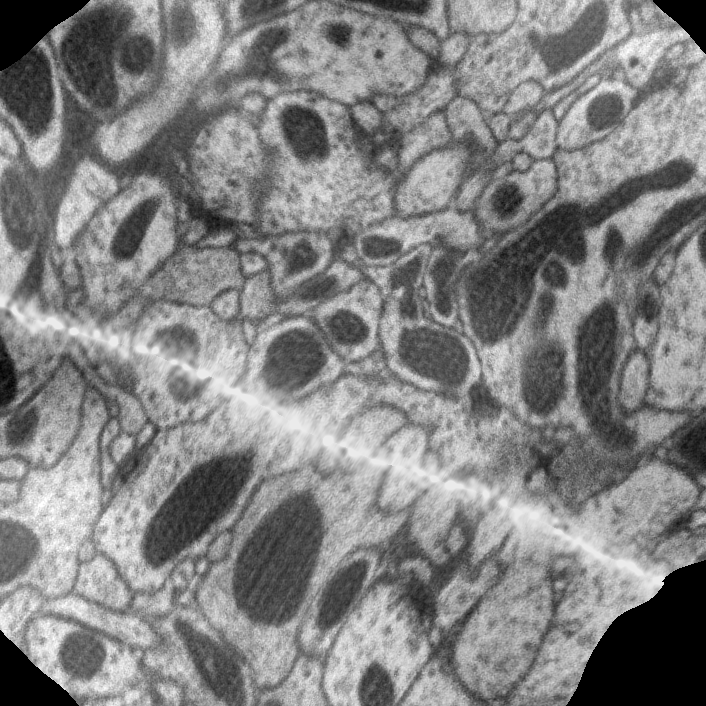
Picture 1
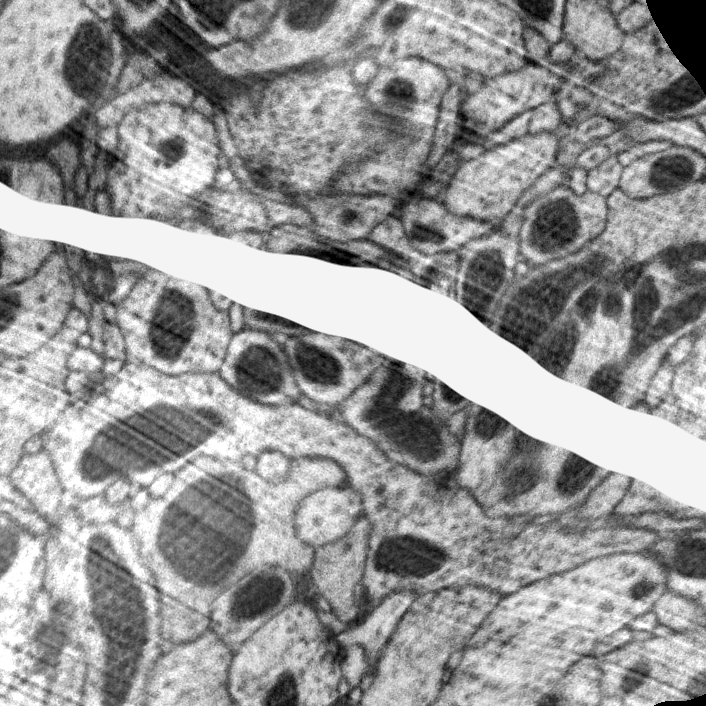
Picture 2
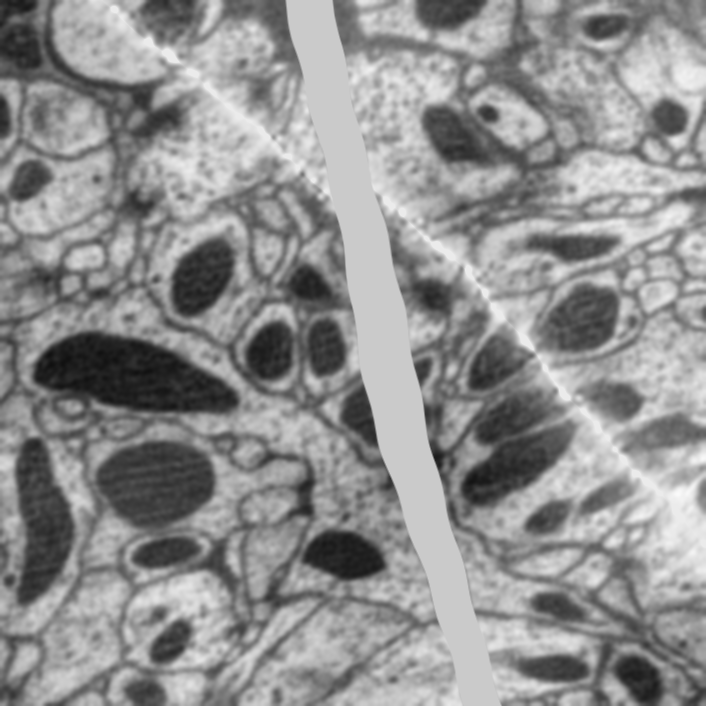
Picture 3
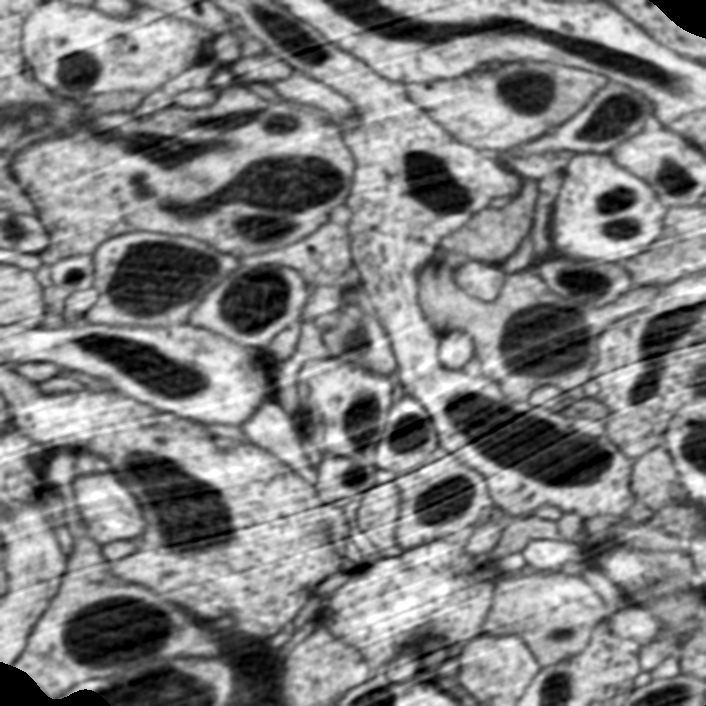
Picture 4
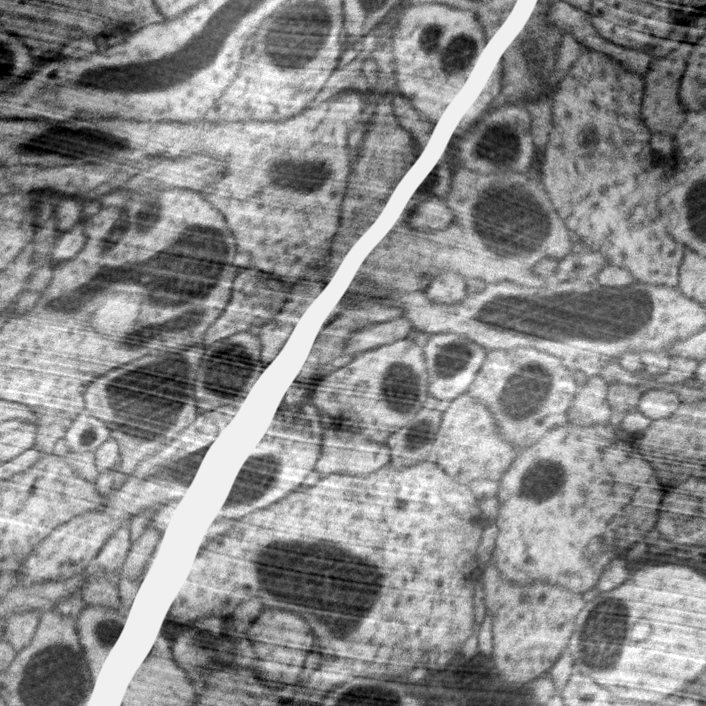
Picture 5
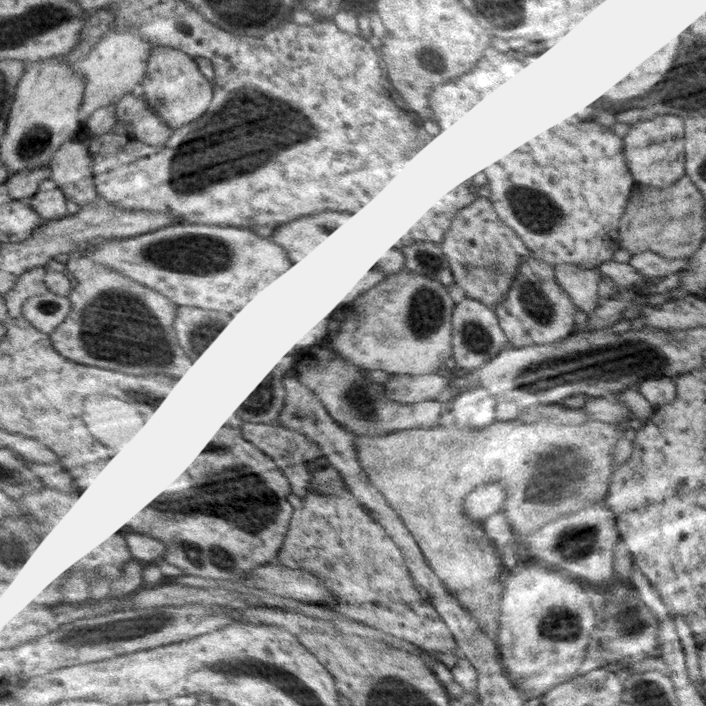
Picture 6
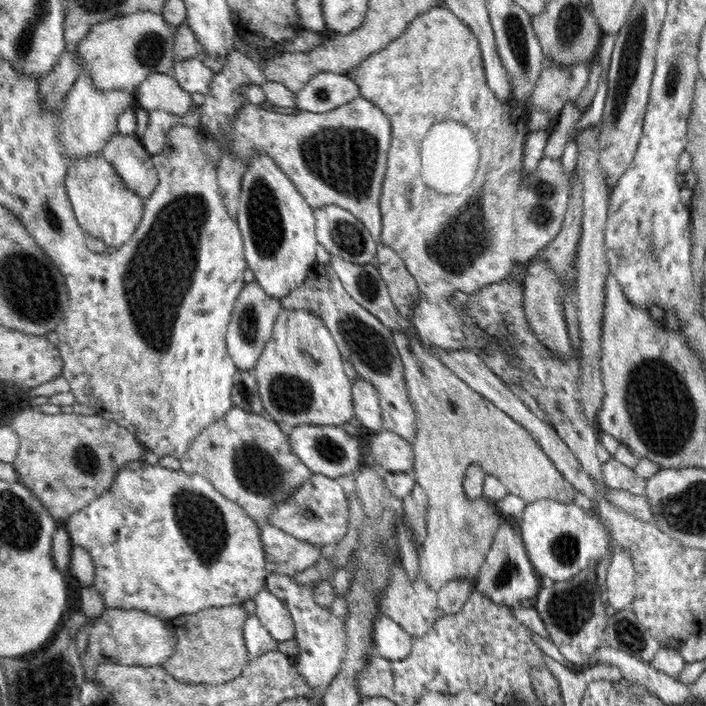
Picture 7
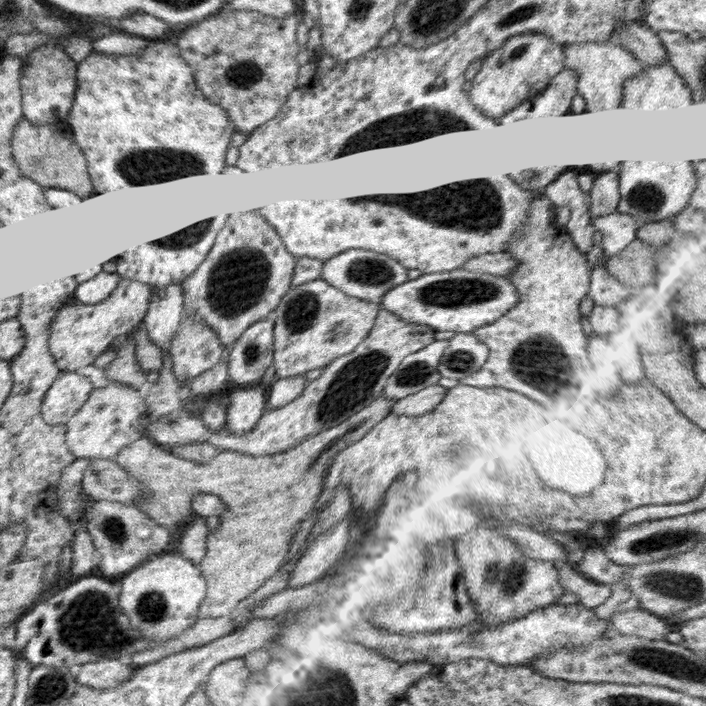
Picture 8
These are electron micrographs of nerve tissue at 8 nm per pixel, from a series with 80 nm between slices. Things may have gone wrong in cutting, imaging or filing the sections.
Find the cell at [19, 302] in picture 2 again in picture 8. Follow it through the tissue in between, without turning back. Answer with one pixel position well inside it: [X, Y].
[48, 157]

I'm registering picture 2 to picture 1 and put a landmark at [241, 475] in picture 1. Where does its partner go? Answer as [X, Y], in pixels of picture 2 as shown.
[189, 436]

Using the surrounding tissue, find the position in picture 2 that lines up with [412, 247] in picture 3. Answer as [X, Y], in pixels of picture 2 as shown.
[344, 222]

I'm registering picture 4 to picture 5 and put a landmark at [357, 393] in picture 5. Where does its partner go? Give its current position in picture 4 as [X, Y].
[330, 406]

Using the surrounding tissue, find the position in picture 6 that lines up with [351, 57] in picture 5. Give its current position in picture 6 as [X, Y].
[449, 678]

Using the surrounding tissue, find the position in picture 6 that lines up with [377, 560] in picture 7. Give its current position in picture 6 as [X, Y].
[585, 375]

